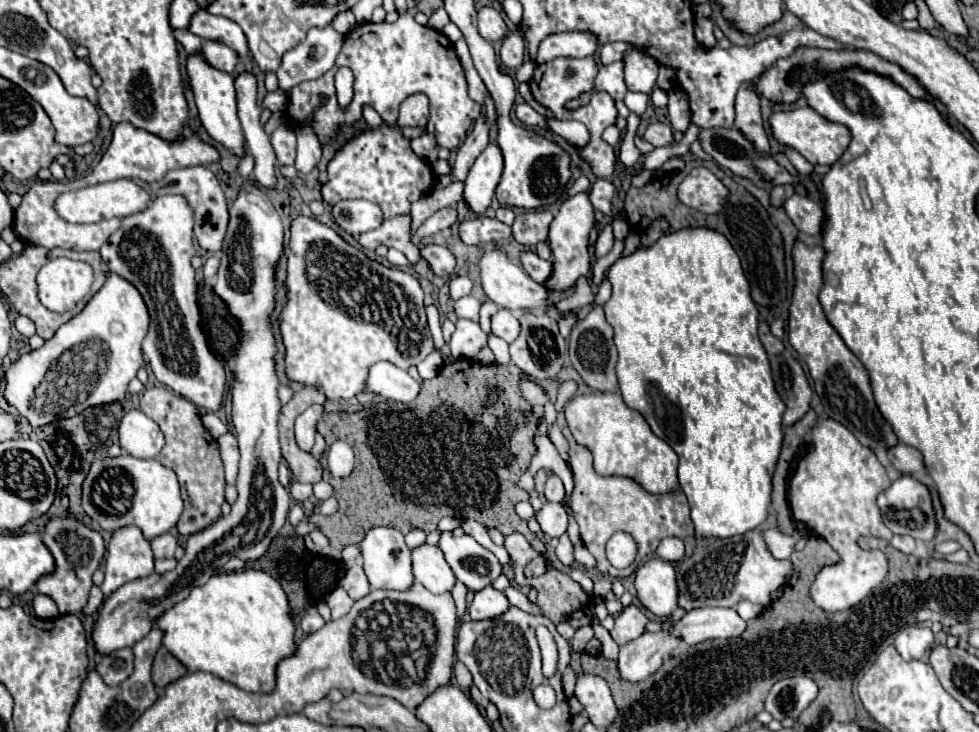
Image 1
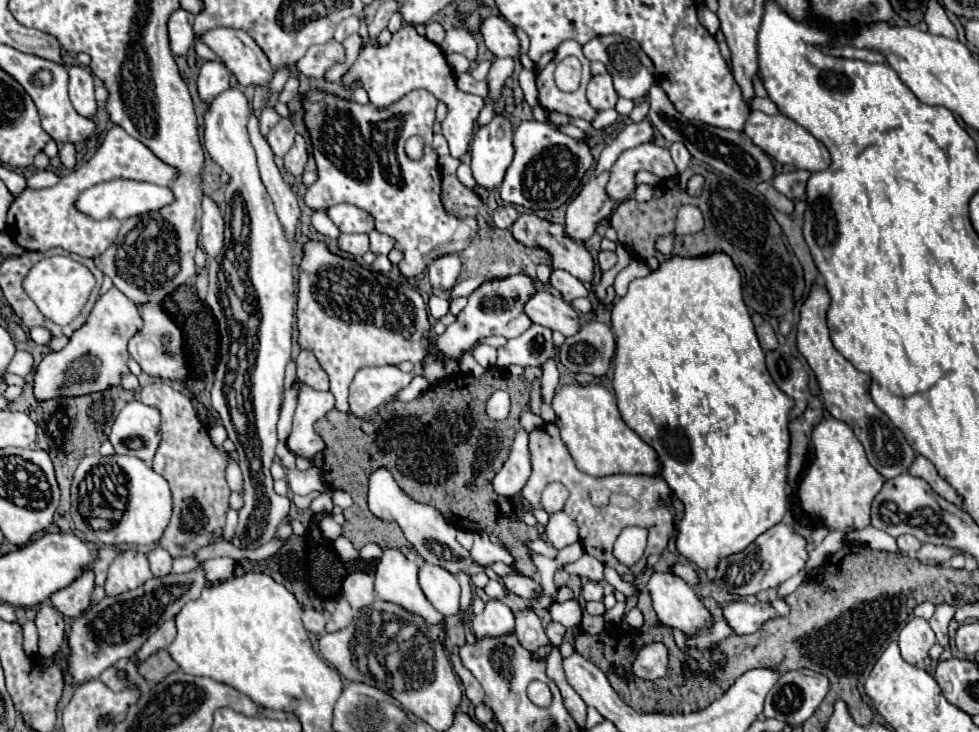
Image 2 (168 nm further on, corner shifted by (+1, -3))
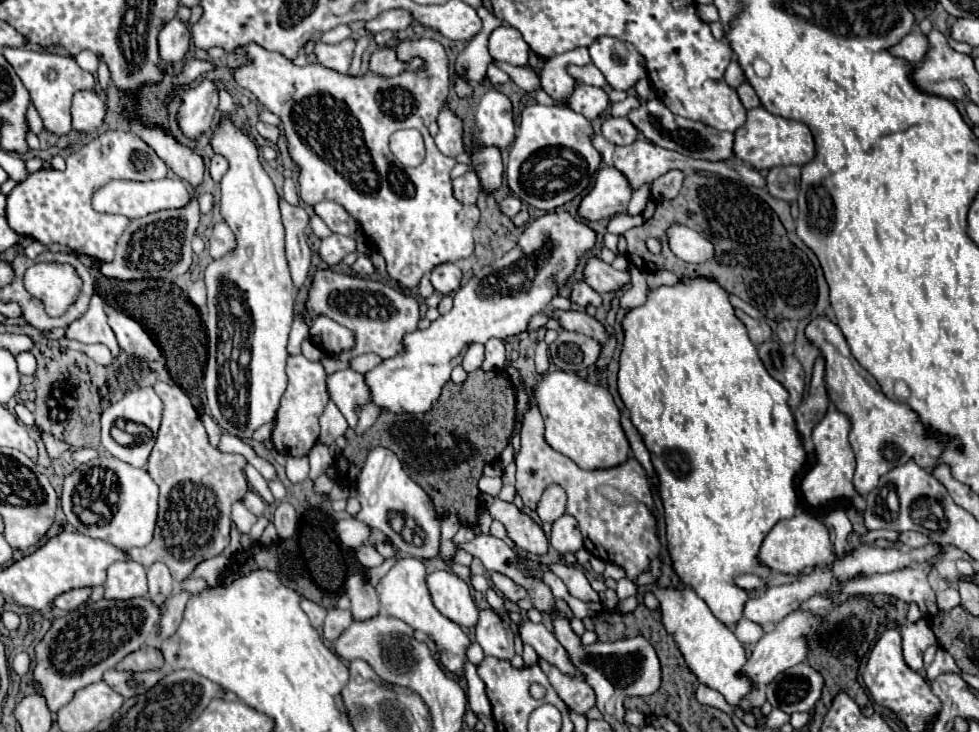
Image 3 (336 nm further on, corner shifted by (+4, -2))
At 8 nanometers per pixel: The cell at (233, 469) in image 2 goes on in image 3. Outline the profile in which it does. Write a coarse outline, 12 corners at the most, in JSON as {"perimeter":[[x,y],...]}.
{"perimeter":[[247,491],[243,505],[257,517],[263,515],[263,499]]}

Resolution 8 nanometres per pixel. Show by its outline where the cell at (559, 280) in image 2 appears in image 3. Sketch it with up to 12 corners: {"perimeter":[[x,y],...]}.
{"perimeter":[[583,281],[573,283],[569,299],[579,307],[599,307],[601,295]]}

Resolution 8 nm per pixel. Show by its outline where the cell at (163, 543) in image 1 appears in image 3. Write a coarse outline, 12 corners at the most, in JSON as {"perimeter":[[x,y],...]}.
{"perimeter":[[167,565],[147,567],[149,599],[163,605],[175,591]]}

